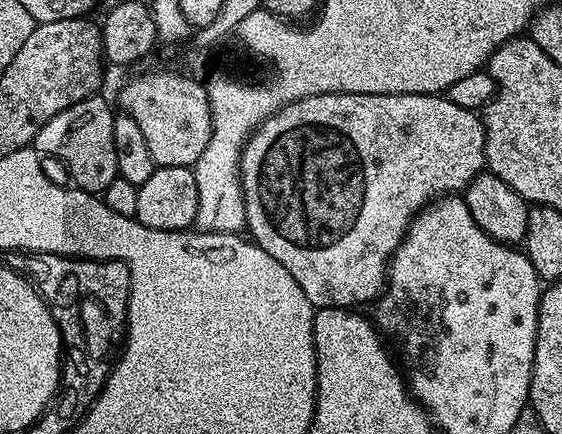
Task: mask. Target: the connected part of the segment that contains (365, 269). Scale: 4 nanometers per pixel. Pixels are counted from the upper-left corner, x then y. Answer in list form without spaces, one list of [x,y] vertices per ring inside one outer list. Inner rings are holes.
[[[322,92],[319,96],[309,96],[303,100],[297,100],[291,104],[285,104],[283,108],[276,114],[272,114],[264,121],[261,126],[255,130],[249,138],[246,139],[246,145],[242,148],[242,161],[240,162],[240,170],[242,171],[242,193],[244,194],[244,206],[246,207],[246,228],[248,229],[249,239],[259,244],[268,254],[272,254],[272,258],[276,258],[278,262],[294,278],[296,282],[300,282],[300,288],[304,290],[304,294],[308,294],[308,302],[312,302],[315,309],[320,308],[353,308],[357,309],[358,304],[369,305],[371,302],[377,301],[382,295],[386,281],[388,279],[388,265],[390,259],[394,256],[394,251],[402,244],[406,233],[410,231],[410,221],[427,207],[431,202],[447,195],[461,193],[474,178],[479,176],[486,168],[486,125],[483,117],[478,112],[469,112],[464,110],[464,106],[456,106],[456,102],[452,102],[445,95],[435,94],[432,96],[421,96],[420,94],[352,94],[351,92]]]

